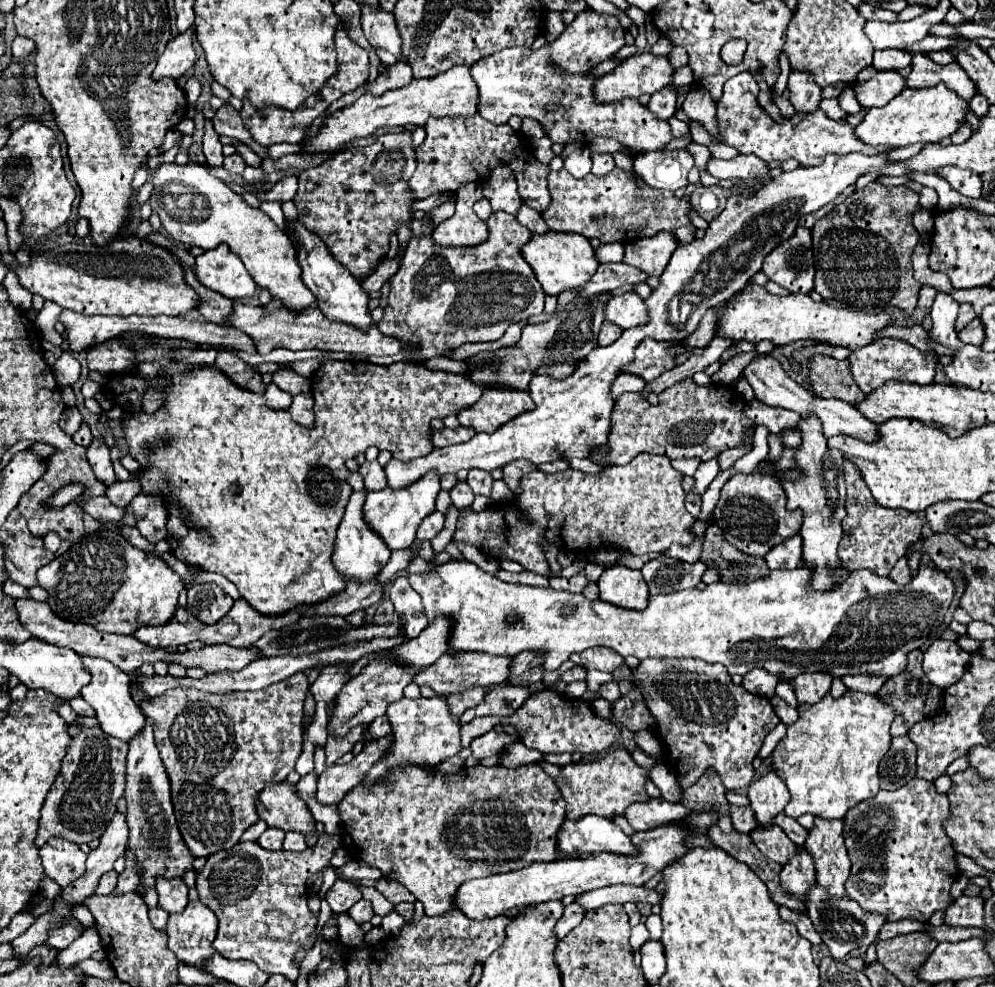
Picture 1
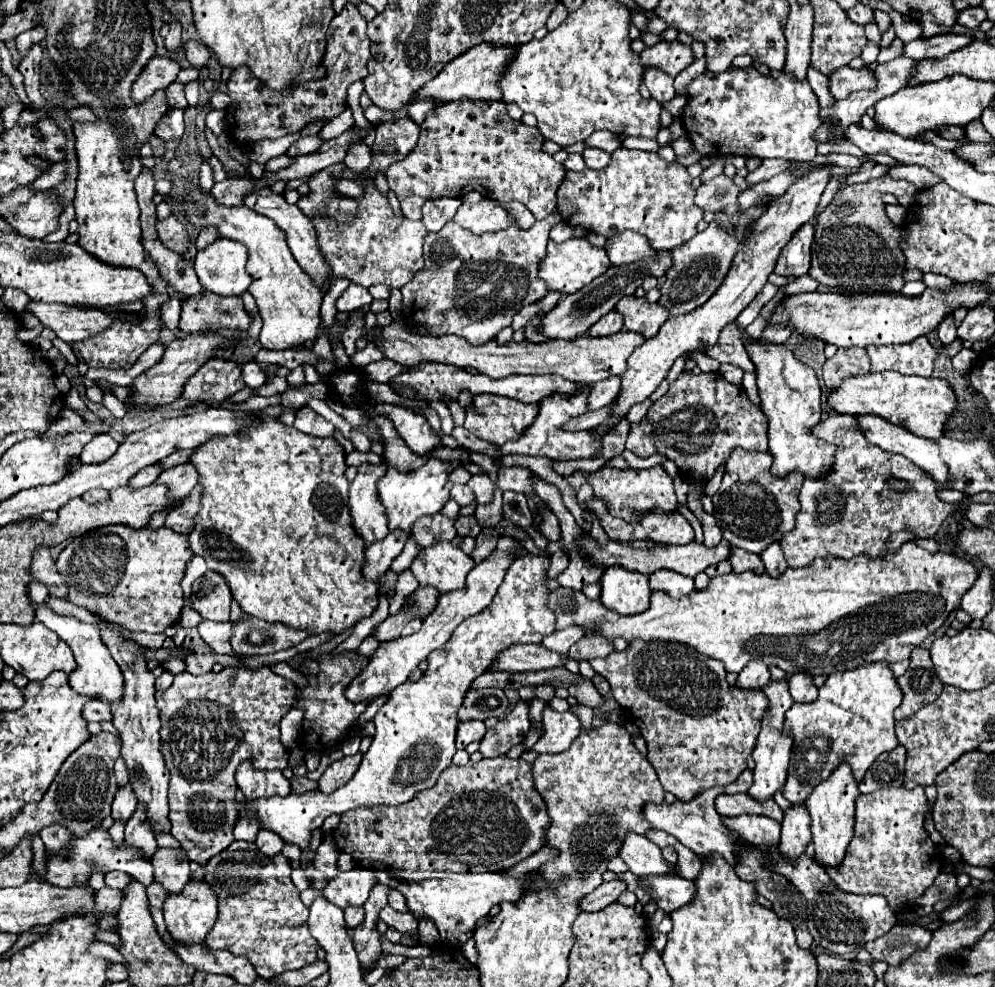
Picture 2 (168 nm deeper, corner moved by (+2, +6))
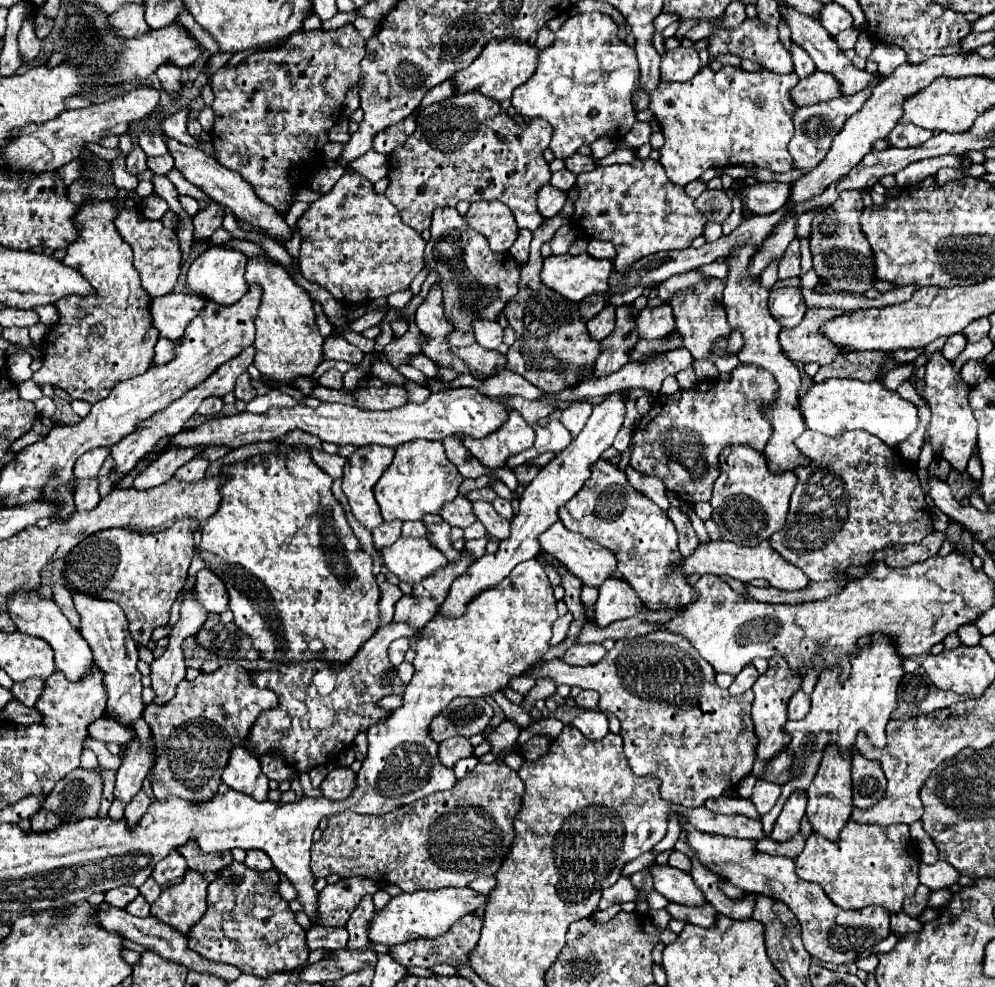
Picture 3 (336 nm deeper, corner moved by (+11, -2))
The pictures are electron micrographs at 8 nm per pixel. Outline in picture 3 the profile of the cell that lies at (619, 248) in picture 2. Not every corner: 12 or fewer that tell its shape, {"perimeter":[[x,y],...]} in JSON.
{"perimeter":[[590,240],[586,254],[592,258],[616,258],[610,242]]}

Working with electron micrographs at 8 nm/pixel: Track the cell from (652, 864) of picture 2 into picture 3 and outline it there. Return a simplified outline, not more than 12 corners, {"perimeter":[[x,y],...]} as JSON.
{"perimeter":[[650,868],[654,890],[670,902],[706,904],[688,872]]}

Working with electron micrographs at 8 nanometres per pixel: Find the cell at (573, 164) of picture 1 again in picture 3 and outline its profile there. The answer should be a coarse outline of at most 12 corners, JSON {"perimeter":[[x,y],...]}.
{"perimeter":[[566,168],[552,174],[554,188],[568,192],[576,182],[576,174]]}

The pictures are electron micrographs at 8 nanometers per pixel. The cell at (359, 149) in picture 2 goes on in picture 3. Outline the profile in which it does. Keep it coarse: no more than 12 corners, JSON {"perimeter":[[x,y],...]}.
{"perimeter":[[358,174],[310,204],[300,274],[346,306],[406,290],[422,236]]}

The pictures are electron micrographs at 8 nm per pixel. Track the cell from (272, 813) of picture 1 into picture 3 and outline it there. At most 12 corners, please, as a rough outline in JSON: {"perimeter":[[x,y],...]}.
{"perimeter":[[232,748],[222,782],[256,800],[268,778],[246,748]]}

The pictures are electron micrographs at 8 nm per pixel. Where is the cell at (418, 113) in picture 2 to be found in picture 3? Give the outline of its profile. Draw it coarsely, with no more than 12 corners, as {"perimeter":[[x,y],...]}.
{"perimeter":[[452,80],[434,86],[424,96],[422,108],[434,104],[434,102],[446,100],[452,96]]}

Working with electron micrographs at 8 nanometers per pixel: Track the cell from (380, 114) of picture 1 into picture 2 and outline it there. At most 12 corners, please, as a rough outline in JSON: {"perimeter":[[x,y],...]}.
{"perimeter":[[477,44],[415,100],[501,100],[513,48]]}

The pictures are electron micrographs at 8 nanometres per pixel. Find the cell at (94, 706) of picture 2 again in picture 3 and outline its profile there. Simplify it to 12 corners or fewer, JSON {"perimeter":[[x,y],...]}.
{"perimeter":[[100,718],[88,726],[96,740],[118,746],[136,736],[112,718]]}

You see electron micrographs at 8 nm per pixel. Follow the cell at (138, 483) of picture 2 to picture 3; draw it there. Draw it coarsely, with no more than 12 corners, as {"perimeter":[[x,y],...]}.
{"perimeter":[[168,448],[134,482],[136,490],[170,480],[204,448]]}

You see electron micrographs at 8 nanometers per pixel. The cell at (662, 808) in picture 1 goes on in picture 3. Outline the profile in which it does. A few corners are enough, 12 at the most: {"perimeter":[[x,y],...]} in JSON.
{"perimeter":[[704,834],[686,842],[706,868],[746,892],[776,896],[806,950],[854,962],[890,934],[884,908],[838,908],[794,860],[754,840]]}

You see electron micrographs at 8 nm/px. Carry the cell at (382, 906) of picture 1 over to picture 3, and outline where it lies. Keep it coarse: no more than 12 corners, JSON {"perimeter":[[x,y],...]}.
{"perimeter":[[460,918],[444,936],[390,948],[402,966],[472,966],[482,920]]}

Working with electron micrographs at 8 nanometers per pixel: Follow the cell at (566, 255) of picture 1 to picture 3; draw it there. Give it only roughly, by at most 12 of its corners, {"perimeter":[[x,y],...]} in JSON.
{"perimeter":[[588,254],[548,256],[540,276],[578,304],[606,294],[614,264]]}

